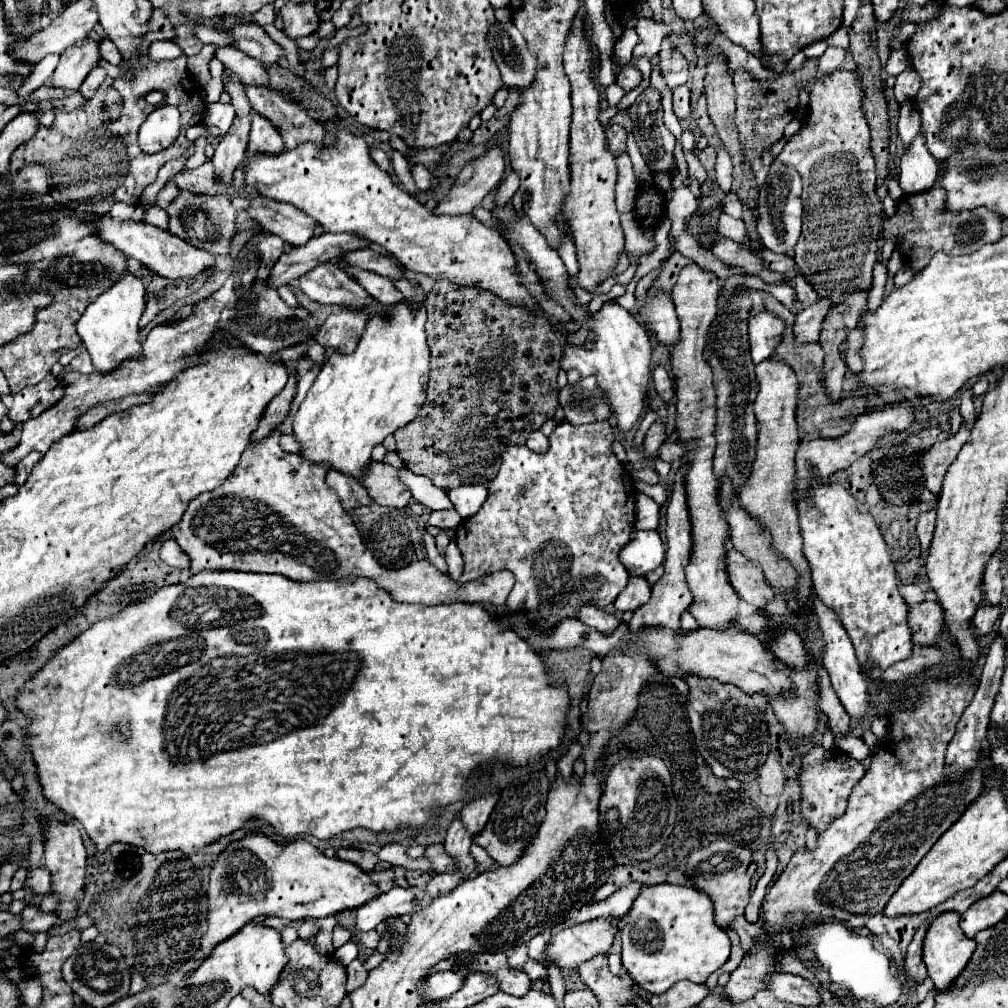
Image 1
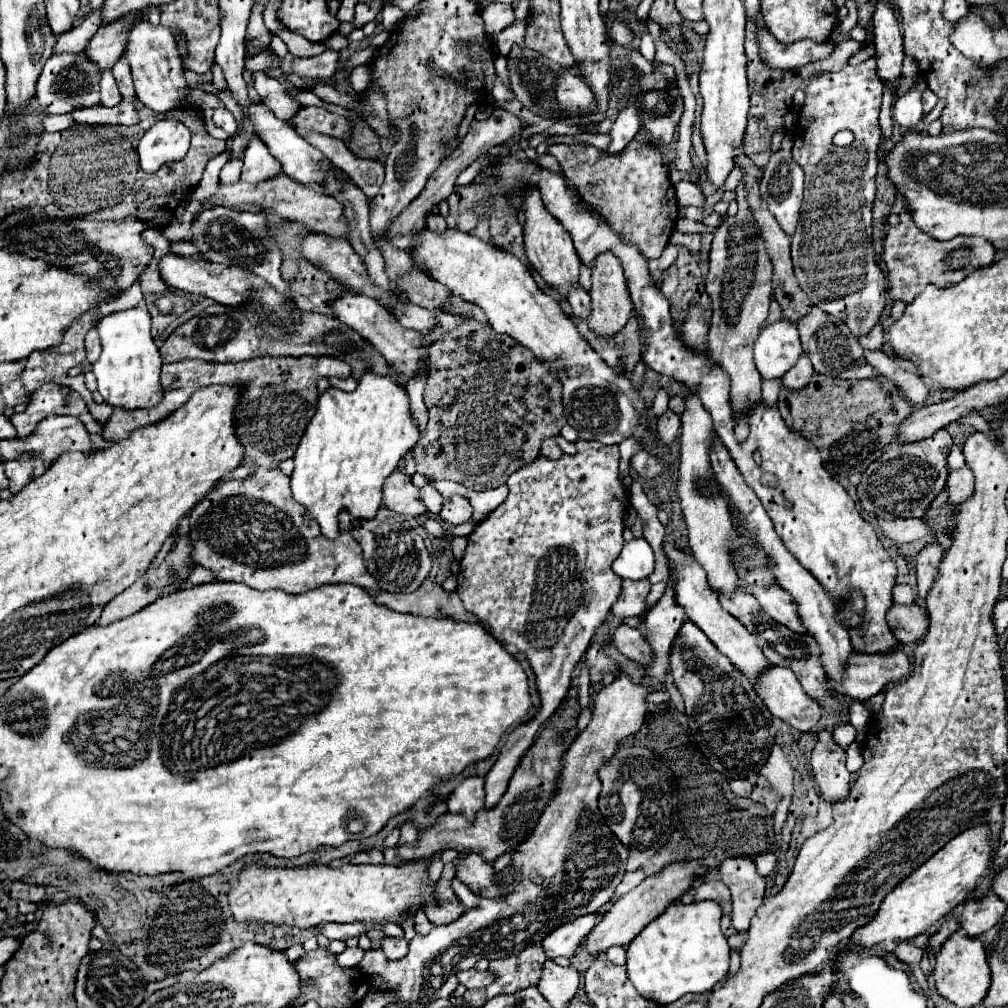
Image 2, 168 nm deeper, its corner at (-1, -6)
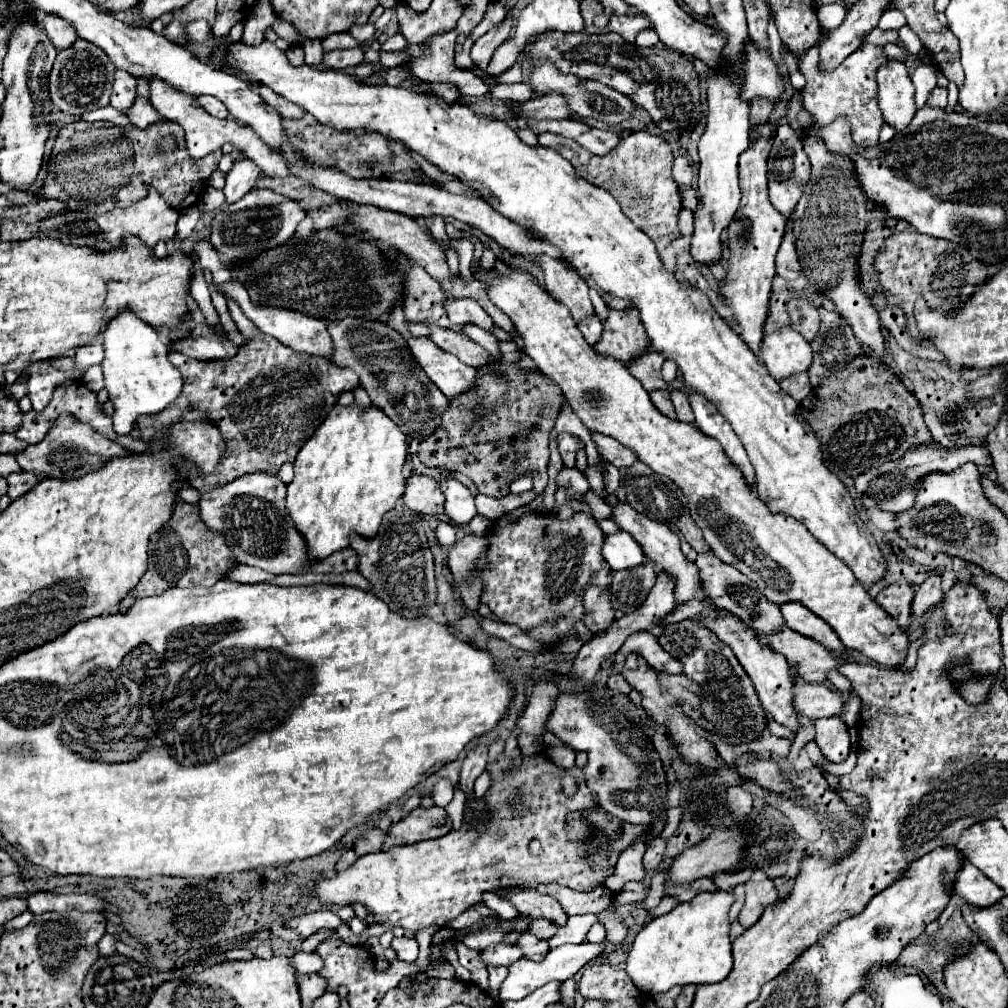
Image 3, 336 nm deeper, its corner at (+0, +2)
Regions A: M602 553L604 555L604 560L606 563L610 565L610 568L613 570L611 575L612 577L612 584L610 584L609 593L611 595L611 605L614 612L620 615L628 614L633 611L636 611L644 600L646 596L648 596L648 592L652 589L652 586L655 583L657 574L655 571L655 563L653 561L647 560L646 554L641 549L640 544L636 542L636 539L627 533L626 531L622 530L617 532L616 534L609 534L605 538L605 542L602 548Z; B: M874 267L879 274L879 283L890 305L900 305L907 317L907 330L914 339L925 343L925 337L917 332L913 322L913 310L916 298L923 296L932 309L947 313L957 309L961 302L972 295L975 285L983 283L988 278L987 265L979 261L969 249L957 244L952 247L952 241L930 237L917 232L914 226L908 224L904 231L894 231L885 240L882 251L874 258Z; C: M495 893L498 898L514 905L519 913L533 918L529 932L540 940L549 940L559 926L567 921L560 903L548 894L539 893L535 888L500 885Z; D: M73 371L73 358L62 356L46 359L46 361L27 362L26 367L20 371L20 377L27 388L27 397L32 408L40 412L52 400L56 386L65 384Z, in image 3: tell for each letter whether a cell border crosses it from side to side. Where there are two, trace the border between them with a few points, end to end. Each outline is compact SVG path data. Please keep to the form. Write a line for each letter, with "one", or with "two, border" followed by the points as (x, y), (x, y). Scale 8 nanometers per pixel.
A: two, border (646, 559), (633, 568), (613, 571)
B: one
C: two, border (533, 918), (547, 918), (558, 926)
D: one

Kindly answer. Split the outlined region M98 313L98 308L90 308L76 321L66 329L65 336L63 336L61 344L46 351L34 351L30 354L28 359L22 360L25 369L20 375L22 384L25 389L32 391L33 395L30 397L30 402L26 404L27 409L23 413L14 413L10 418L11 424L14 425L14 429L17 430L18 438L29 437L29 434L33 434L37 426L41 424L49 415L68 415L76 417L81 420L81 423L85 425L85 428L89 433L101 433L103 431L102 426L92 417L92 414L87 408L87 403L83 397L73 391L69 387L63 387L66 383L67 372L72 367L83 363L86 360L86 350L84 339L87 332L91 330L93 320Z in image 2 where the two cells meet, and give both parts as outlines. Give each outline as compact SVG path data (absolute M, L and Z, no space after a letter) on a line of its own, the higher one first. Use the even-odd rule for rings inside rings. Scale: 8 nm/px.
M90 308L90 310L80 315L80 317L69 326L69 329L66 329L66 333L65 336L63 336L61 344L57 347L46 349L46 351L34 351L30 354L28 359L22 360L21 363L24 364L25 369L20 375L20 379L22 384L25 386L25 389L35 392L47 383L66 383L68 376L67 372L69 369L86 360L84 339L87 332L91 330L93 320L97 313L98 308Z
M47 383L33 392L27 409L14 413L11 424L17 430L18 438L29 437L37 426L49 415L68 415L81 420L89 433L101 433L102 426L92 417L83 397L63 384Z

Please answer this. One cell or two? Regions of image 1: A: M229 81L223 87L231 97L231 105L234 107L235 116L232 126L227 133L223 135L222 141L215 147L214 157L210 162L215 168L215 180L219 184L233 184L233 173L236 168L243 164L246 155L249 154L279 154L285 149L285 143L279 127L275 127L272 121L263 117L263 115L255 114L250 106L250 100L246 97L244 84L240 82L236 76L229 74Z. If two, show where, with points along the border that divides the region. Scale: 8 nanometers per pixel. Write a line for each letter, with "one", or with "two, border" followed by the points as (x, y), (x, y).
A: two, border (254, 113), (250, 120), (246, 154)

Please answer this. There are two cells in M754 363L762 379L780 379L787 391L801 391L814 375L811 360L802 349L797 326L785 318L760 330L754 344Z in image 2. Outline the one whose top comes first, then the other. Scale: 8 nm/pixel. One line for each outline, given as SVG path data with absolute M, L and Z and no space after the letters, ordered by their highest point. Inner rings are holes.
M783 318L760 330L754 344L754 363L762 379L782 379L803 352L797 326Z
M803 352L800 359L798 359L795 366L789 369L789 372L783 375L781 380L781 386L787 391L801 391L801 388L805 388L810 383L810 378L814 375L813 365L809 356Z

